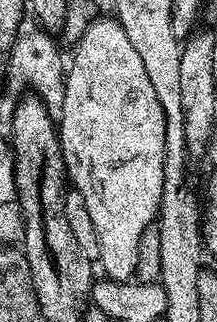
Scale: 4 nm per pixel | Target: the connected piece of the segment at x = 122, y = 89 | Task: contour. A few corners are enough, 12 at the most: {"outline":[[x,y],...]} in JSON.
{"outline":[[111,16],[75,42],[60,150],[131,281],[157,220],[166,119]]}

